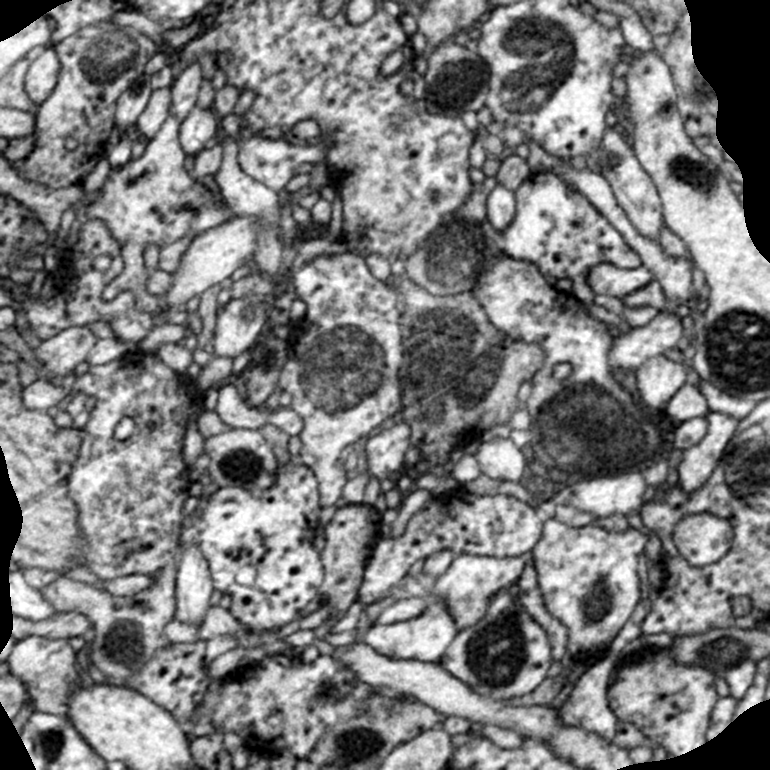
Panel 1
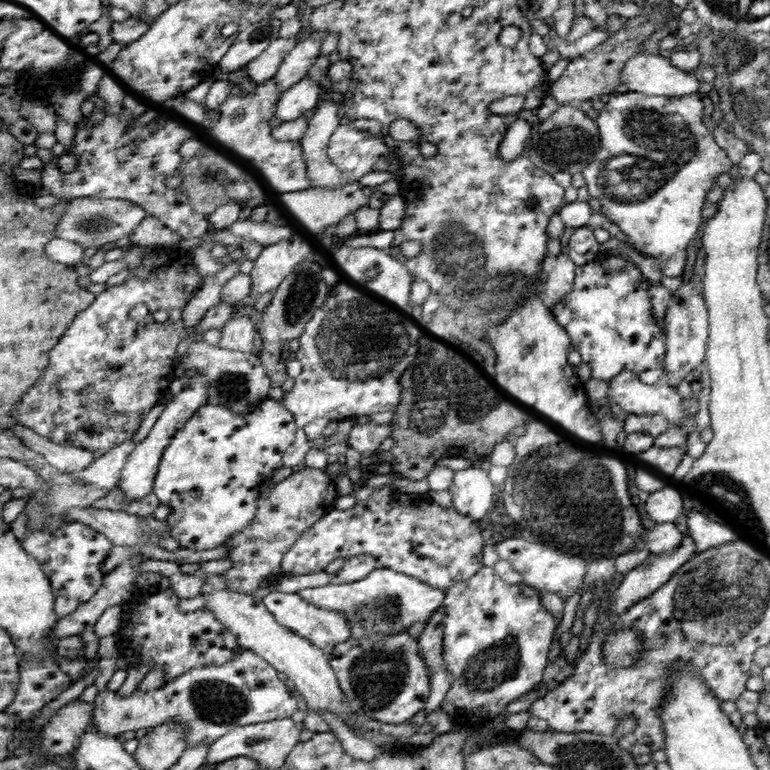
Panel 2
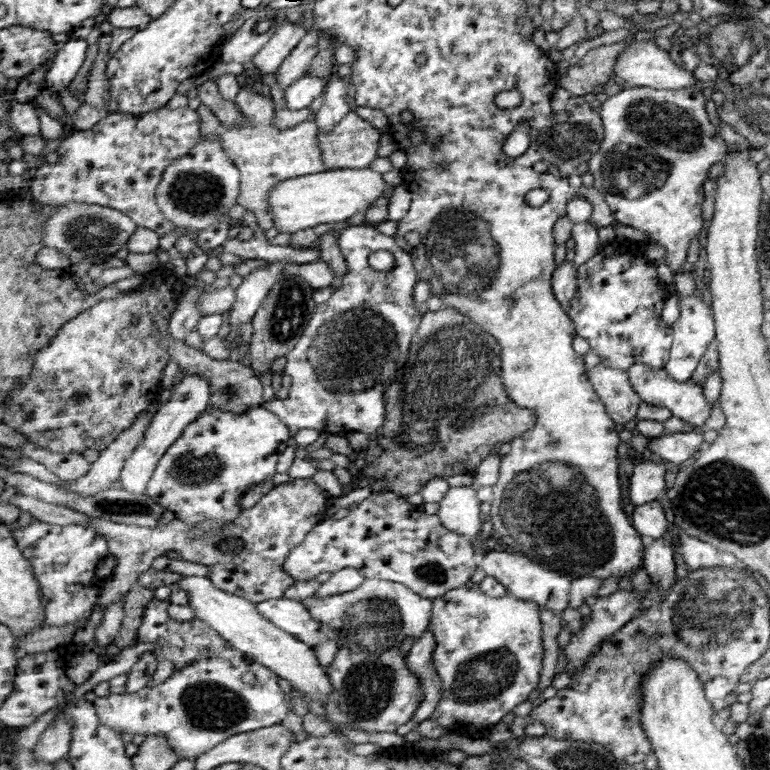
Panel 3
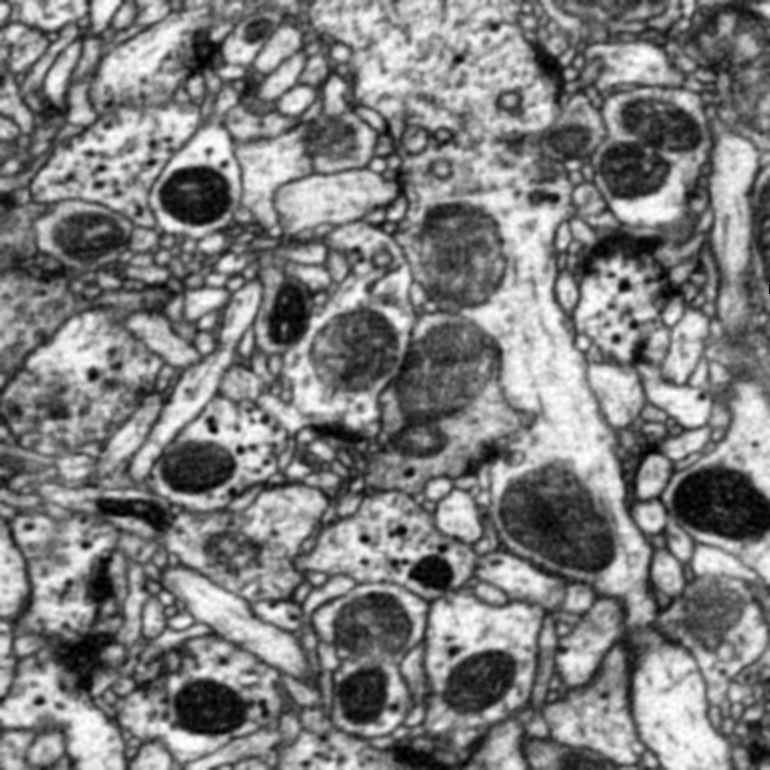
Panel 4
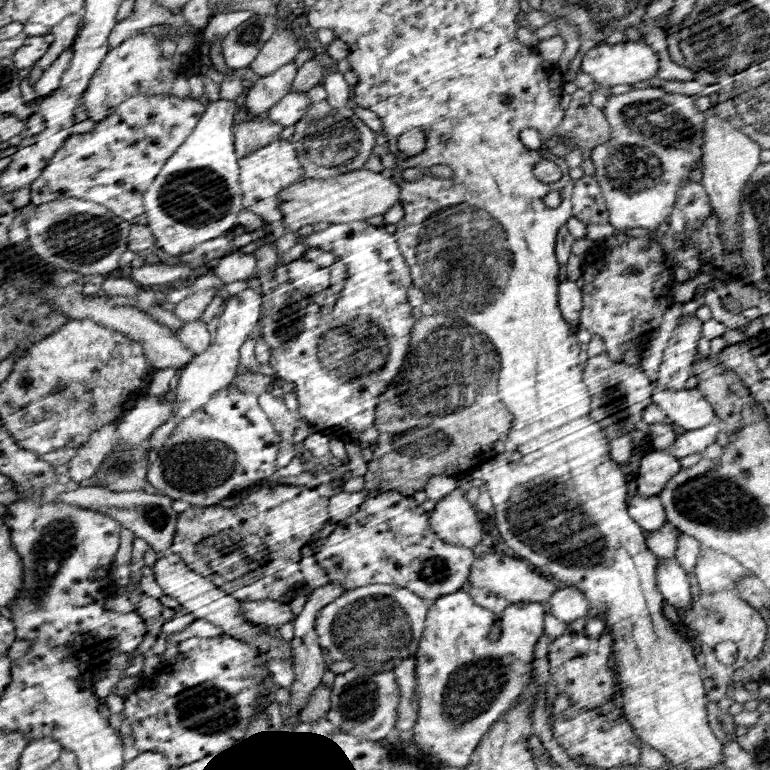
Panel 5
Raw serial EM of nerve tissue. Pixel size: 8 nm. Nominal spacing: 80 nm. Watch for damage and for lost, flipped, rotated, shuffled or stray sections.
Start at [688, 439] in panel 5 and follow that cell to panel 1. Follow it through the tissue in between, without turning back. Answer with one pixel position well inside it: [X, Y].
[631, 349]

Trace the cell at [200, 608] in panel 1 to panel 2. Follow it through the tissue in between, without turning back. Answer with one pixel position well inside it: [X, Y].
[137, 480]

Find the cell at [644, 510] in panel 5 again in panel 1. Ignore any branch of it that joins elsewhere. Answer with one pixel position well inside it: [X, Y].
[690, 402]

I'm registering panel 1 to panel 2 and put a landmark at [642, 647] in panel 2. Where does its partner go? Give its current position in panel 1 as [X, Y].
[723, 534]

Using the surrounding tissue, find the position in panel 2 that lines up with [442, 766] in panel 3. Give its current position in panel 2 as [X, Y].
[444, 763]

